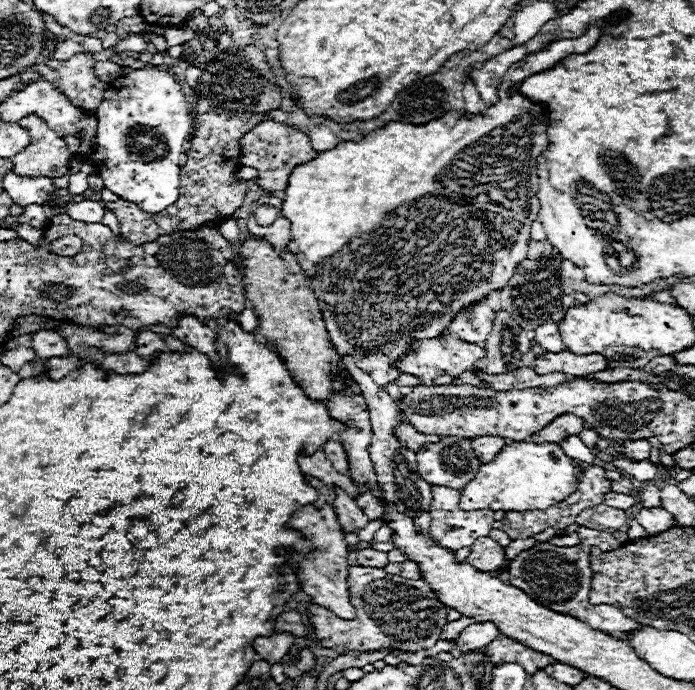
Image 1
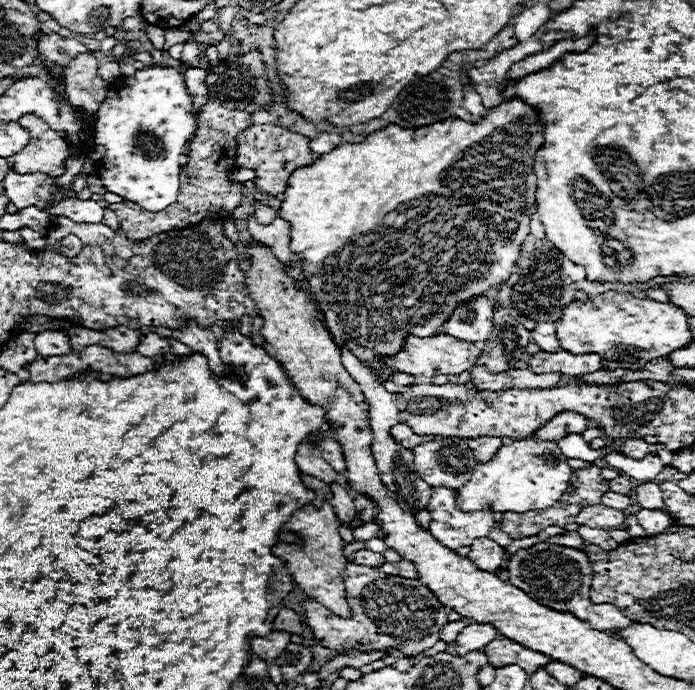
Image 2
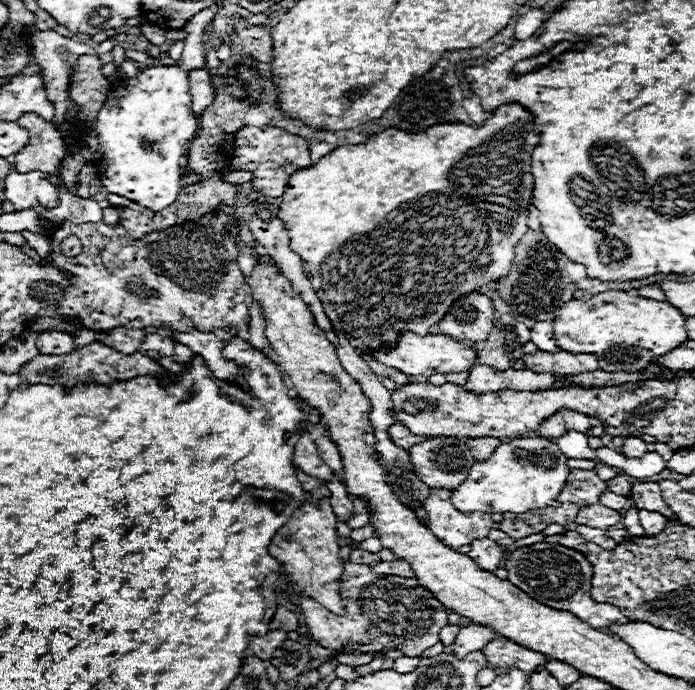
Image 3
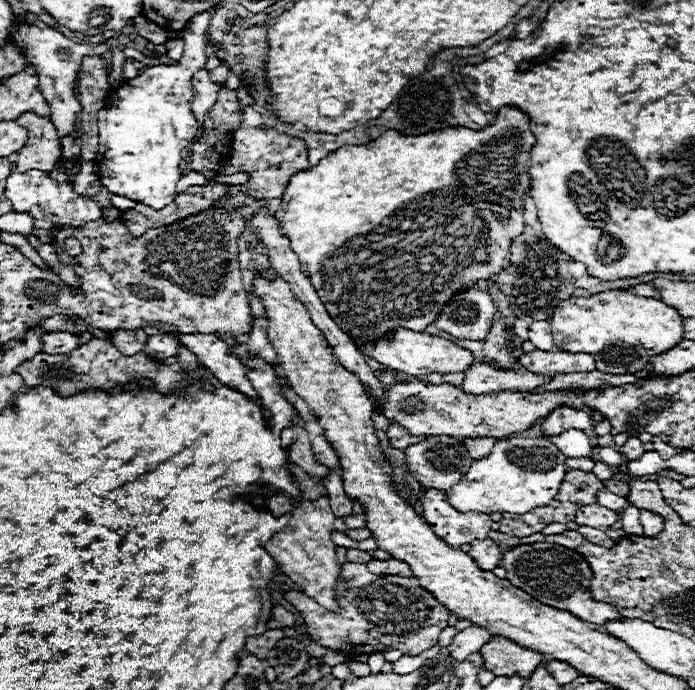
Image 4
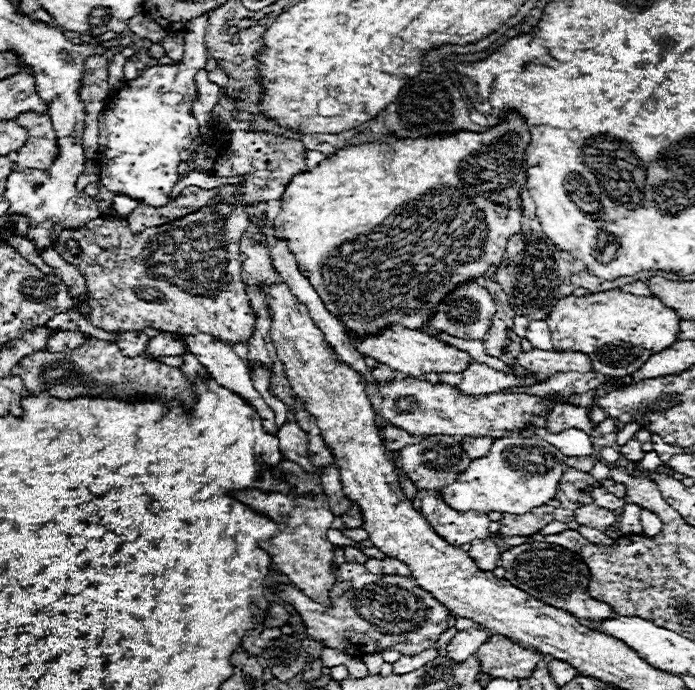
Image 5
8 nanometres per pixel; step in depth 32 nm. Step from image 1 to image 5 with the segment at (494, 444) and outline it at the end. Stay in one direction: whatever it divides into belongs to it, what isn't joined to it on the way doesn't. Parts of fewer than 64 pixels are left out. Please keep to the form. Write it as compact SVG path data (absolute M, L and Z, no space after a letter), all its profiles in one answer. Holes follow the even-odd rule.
M482 436L482 438L462 438L462 448L466 448L466 452L470 454L470 458L482 458L490 452L494 440L490 436Z

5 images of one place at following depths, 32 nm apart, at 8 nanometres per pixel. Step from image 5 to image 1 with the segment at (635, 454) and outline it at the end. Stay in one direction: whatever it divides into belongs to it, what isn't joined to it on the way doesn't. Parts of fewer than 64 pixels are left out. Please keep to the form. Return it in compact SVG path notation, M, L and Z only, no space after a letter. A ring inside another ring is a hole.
M628 440L624 442L624 454L632 460L646 460L650 456L652 444L648 440Z

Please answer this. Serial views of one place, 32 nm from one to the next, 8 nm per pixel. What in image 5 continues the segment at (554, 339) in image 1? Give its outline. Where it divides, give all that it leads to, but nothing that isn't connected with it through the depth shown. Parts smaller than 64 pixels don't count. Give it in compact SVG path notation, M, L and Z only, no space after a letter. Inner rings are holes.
M534 320L528 324L528 332L526 332L526 338L532 342L534 348L540 348L540 350L554 350L554 344L552 344L552 336L550 336L550 328L544 320Z

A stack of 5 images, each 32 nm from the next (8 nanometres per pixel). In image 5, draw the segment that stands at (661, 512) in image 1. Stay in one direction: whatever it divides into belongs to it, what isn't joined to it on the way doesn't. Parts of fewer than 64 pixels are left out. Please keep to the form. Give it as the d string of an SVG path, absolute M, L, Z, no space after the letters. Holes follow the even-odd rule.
M642 510L640 522L642 522L642 528L644 528L644 534L646 534L646 536L656 536L656 534L662 530L662 520L660 520L660 516L656 516L656 514L650 512L650 510Z

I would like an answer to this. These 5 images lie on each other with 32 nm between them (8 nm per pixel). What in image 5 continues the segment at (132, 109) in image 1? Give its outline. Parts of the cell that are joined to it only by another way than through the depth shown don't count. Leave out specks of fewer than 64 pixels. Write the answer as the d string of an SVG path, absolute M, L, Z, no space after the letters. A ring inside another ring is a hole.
M208 14L198 16L194 22L184 26L186 44L184 56L178 64L146 68L138 78L128 80L108 98L106 108L98 116L98 166L100 182L110 192L142 200L154 208L170 202L170 192L180 180L180 152L190 148L190 144L200 136L198 122L192 114L192 102L196 100L194 76L208 60L204 48L206 24Z

